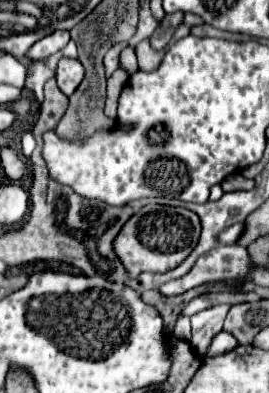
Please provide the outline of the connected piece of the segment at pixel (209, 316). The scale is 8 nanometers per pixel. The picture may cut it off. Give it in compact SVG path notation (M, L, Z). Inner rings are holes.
M216 305L212 309L192 315L190 345L192 345L194 353L198 353L198 357L204 359L208 355L210 341L212 341L212 337L216 337L222 331L222 323L224 323L228 309L230 309L230 305Z

